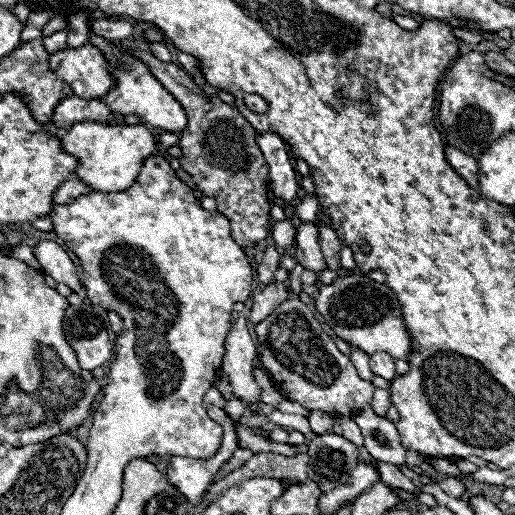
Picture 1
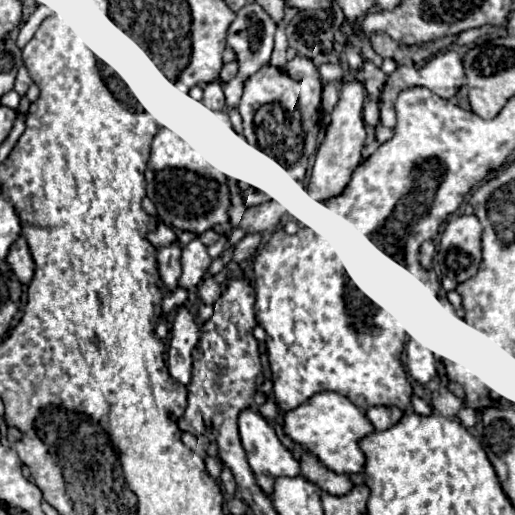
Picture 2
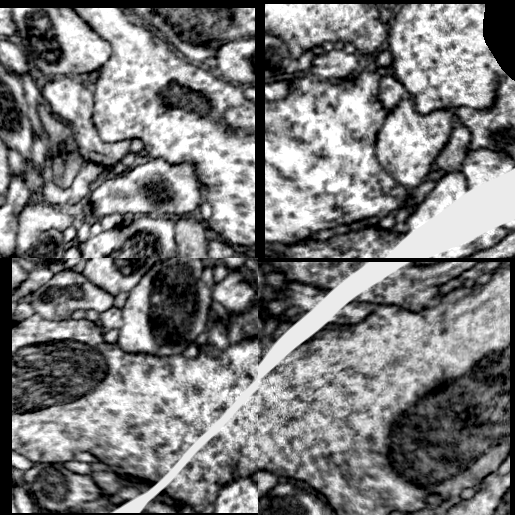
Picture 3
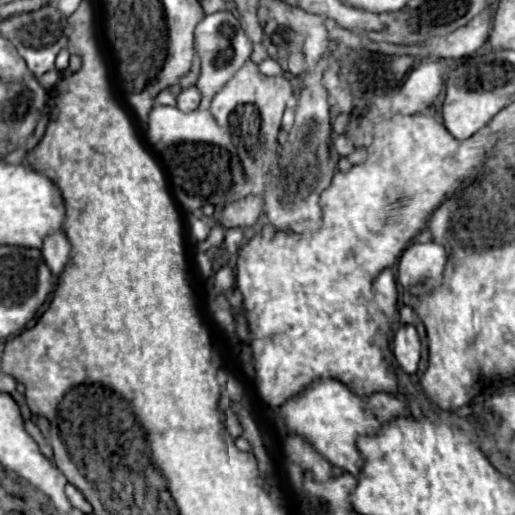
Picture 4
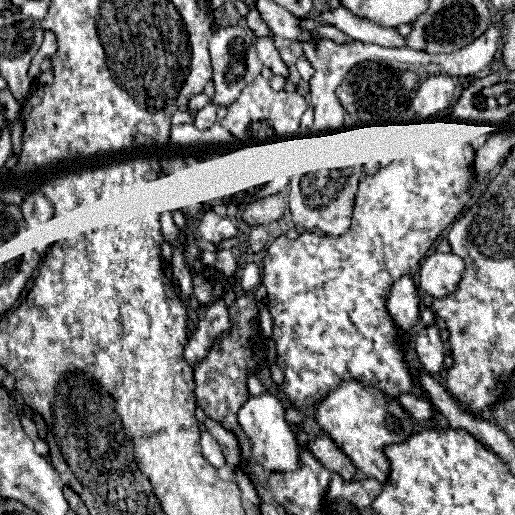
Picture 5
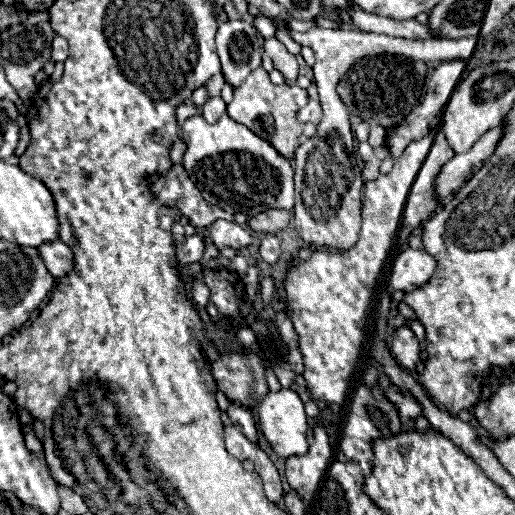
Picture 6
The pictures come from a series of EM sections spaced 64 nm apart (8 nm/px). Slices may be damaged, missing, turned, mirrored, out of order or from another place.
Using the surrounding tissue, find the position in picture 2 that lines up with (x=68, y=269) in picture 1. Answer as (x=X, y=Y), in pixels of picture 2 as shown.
(x=417, y=349)

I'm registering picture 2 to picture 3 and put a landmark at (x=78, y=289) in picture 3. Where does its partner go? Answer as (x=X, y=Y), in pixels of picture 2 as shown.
(x=255, y=57)

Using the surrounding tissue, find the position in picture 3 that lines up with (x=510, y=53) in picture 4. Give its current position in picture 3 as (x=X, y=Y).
(x=18, y=12)

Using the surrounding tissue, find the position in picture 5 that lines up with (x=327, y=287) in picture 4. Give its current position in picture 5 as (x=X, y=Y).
(x=348, y=286)

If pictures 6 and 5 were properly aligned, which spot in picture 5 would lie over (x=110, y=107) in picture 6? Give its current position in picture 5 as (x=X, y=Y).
(x=103, y=113)

